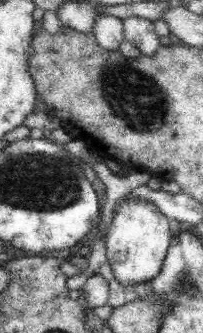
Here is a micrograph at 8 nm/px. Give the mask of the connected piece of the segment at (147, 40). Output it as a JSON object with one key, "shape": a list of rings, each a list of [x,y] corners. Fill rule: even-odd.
{"shape":[[[140,17],[124,19],[124,35],[126,35],[126,41],[132,43],[144,57],[156,55],[156,51],[162,47],[152,21],[148,19],[140,19]]]}

